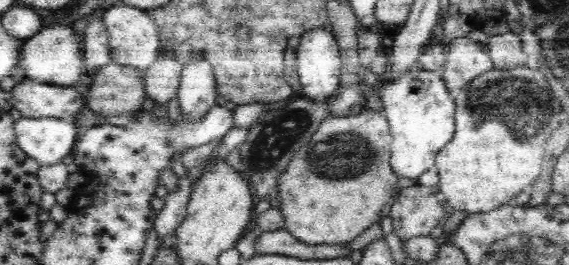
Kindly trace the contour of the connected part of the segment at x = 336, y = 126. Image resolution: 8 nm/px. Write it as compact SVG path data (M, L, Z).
M366 108L356 115L324 119L309 143L292 157L292 162L278 179L284 229L307 244L346 244L373 223L379 223L400 190L400 177L390 167L391 141L388 120L380 111Z

